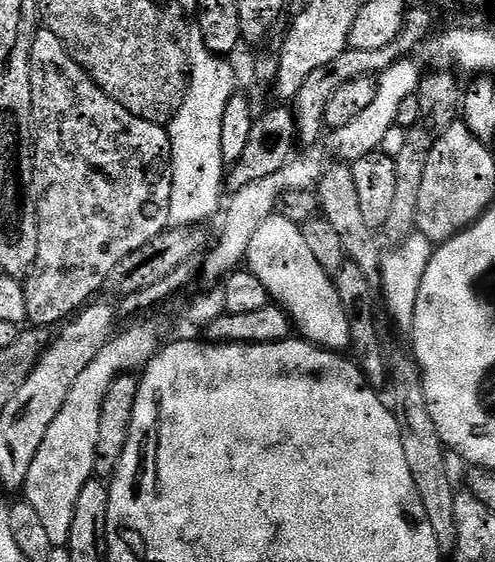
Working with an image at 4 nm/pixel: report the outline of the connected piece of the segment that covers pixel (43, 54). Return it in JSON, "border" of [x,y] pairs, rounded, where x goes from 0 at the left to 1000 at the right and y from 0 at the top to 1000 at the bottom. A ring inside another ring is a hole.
{"border":[[[75,53],[71,66],[65,68],[61,151],[65,153],[65,215],[69,221],[69,295],[61,306],[61,345],[67,361],[73,363],[77,457],[46,509],[55,525],[55,573],[73,585],[105,585],[152,560],[192,527],[186,523],[200,511],[208,512],[216,505],[230,472],[238,472],[238,464],[246,464],[246,457],[271,450],[271,443],[287,443],[287,436],[295,436],[295,429],[311,429],[311,422],[319,422],[319,415],[327,415],[341,402],[343,351],[347,349],[347,253],[339,242],[337,224],[305,219],[287,208],[271,208],[261,198],[246,194],[246,187],[238,187],[238,180],[222,174],[170,128],[166,116],[158,116],[149,109],[149,101],[129,85],[125,73],[117,73],[117,66],[109,66],[109,59],[101,53]]]}

